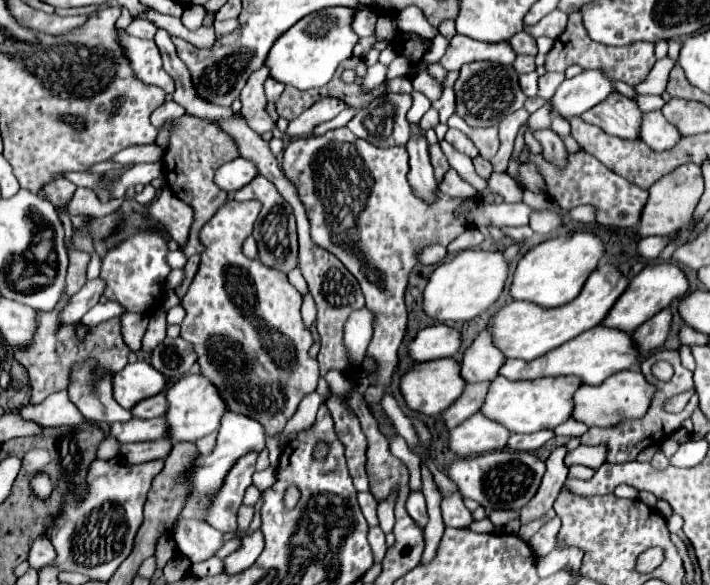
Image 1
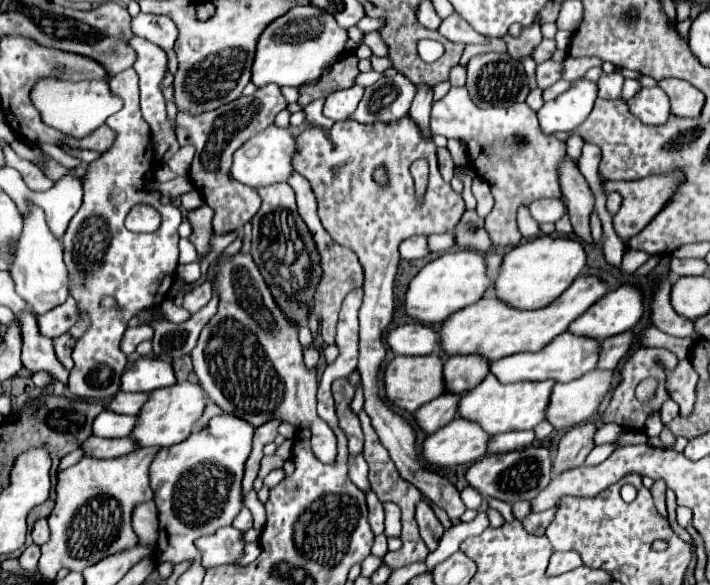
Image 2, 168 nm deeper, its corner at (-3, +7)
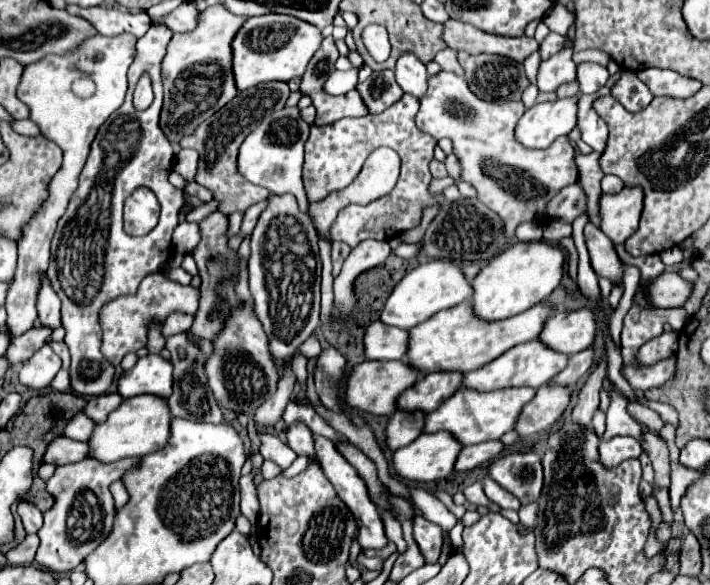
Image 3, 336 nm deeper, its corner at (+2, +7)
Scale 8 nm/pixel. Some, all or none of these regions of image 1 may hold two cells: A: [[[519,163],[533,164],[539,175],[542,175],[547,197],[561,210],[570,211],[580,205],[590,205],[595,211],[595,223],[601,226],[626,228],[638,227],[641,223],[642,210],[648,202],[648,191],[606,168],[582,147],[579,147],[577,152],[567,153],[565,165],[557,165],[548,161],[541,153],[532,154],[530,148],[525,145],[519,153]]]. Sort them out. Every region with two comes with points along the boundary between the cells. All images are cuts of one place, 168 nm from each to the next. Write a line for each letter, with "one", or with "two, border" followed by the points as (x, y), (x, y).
A: one

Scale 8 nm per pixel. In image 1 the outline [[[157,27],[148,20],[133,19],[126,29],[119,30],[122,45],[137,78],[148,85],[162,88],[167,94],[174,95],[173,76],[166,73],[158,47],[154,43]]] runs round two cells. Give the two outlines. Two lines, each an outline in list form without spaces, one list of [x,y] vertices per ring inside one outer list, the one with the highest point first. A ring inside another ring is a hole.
[[[133,19],[128,28],[124,29],[124,33],[135,38],[151,40],[155,36],[157,27],[148,20]]]
[[[119,30],[122,45],[125,45],[126,55],[134,69],[137,78],[148,85],[162,88],[167,94],[174,95],[175,82],[173,76],[166,73],[163,60],[154,40],[135,38]]]

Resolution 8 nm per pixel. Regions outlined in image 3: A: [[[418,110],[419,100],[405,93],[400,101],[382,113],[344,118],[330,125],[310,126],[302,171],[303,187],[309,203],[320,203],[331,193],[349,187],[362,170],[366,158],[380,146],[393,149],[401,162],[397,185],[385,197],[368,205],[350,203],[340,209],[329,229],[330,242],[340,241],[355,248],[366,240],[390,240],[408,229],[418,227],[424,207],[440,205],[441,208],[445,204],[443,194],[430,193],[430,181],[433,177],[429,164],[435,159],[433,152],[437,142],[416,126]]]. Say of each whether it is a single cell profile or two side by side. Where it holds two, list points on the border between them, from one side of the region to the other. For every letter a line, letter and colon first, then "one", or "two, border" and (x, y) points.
A: one

